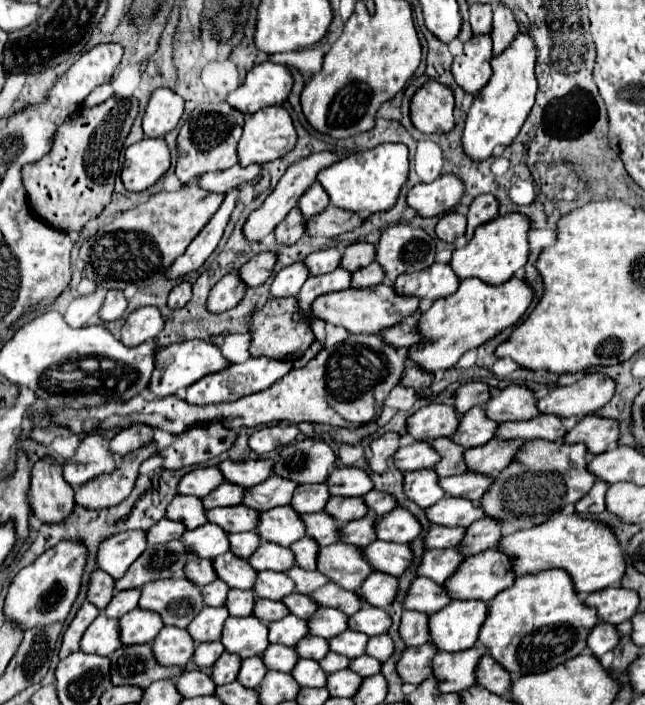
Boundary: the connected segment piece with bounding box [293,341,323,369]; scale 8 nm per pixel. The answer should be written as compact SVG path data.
M315 341L302 357L293 362L293 368L304 367L322 348L323 343Z

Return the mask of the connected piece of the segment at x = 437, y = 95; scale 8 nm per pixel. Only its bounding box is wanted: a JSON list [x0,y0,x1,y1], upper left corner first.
[412,80,454,134]

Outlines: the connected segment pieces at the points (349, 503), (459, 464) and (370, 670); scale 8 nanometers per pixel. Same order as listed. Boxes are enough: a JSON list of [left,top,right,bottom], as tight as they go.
[[324,496,368,524],[430,438,466,476],[348,656,380,678]]

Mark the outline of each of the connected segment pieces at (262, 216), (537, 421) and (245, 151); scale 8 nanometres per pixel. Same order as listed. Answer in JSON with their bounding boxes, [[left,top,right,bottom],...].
[[244,150,342,240],[496,414,566,442],[238,106,298,166]]

